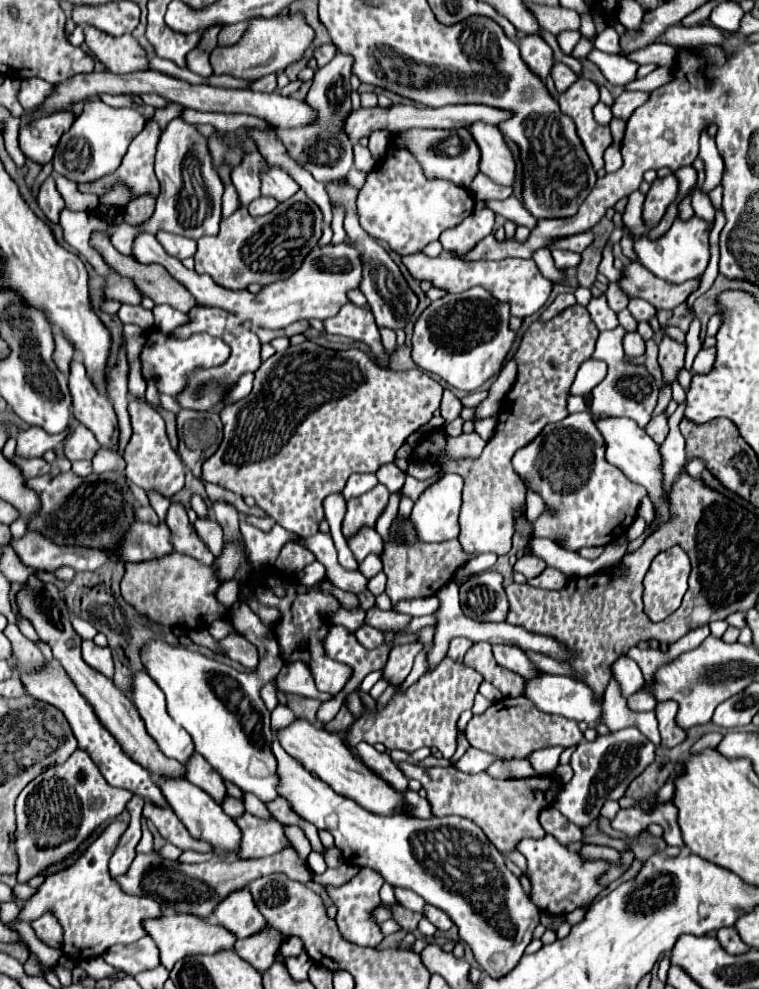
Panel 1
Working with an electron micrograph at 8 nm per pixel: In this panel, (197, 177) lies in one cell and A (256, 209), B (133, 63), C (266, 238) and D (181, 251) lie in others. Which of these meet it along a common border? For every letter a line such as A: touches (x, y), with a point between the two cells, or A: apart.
A: apart
B: apart
C: touches (211, 235)
D: touches (176, 234)

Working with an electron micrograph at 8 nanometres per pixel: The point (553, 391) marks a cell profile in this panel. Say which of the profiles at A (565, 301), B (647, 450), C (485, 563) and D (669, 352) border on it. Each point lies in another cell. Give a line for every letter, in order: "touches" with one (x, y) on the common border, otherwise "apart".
A: touches (557, 314)
B: apart
C: touches (490, 553)
D: apart

